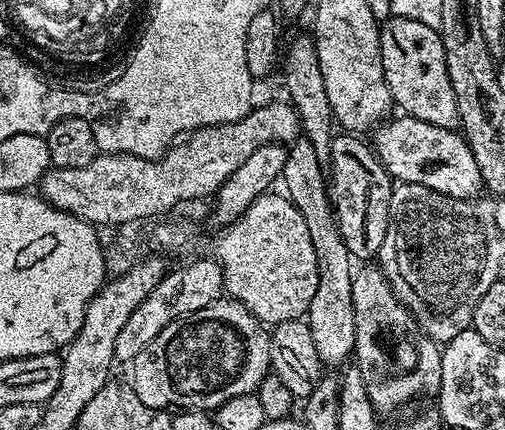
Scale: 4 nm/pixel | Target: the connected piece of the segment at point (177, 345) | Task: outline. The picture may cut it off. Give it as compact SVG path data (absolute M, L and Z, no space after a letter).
M221 297L216 303L205 305L205 309L195 311L184 319L173 321L137 353L130 364L131 379L129 385L149 405L158 411L174 409L194 409L196 411L214 412L229 397L253 395L258 392L261 381L271 371L271 331L260 323L245 305L236 299Z

